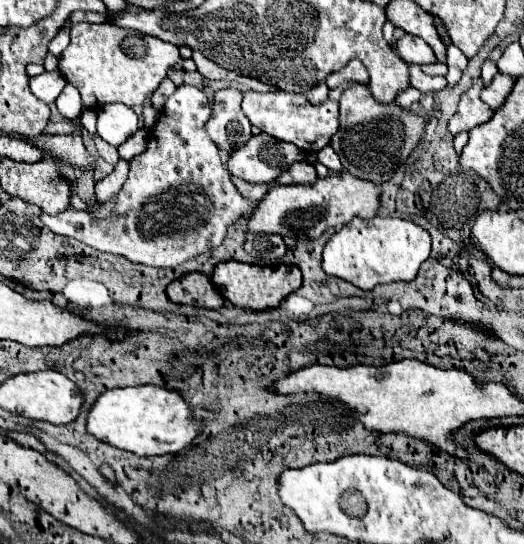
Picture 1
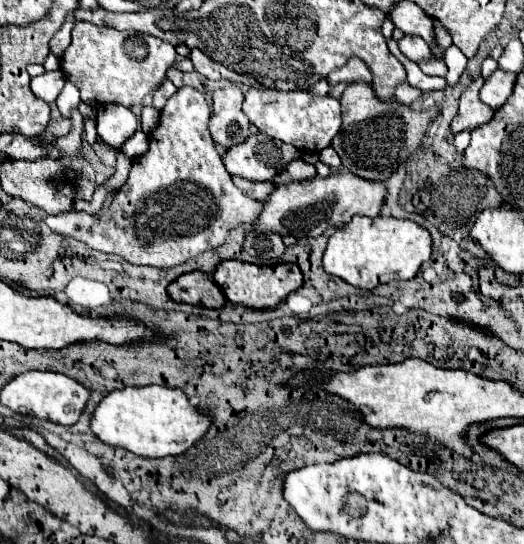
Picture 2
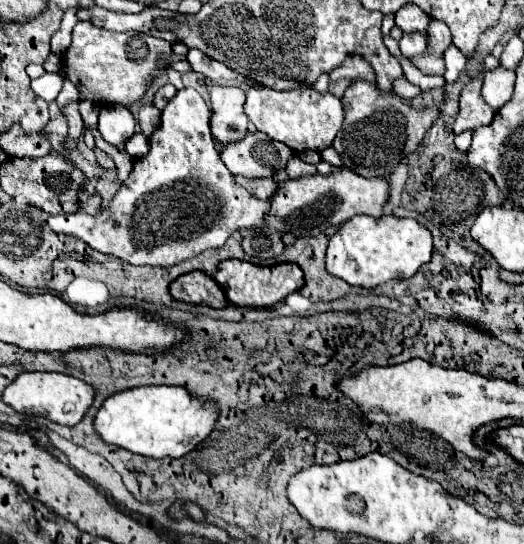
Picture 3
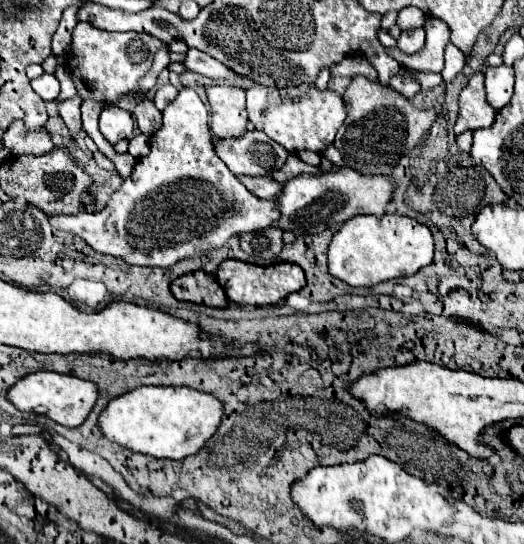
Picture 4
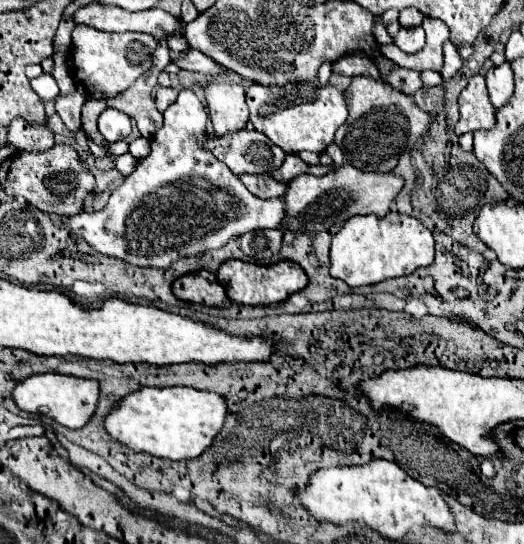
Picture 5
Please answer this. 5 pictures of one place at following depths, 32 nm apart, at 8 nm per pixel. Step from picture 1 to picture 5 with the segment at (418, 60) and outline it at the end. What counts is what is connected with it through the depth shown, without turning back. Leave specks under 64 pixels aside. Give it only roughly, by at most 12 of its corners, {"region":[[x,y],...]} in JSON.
{"region":[[400,28],[392,42],[406,54],[424,48],[422,28]]}

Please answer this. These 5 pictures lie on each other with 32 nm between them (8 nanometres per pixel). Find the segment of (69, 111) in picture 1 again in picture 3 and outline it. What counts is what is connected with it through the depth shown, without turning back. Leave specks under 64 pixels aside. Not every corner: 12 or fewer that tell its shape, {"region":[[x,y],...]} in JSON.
{"region":[[60,68],[64,84],[58,94],[58,106],[78,100],[78,88],[66,78],[66,72]]}

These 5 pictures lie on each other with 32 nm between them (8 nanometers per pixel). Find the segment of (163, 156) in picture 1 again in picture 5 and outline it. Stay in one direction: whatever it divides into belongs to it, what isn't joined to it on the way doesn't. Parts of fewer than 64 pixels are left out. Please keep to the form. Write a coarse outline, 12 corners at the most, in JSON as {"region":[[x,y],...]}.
{"region":[[180,90],[152,152],[100,212],[62,222],[136,266],[282,228],[202,148],[208,112]]}

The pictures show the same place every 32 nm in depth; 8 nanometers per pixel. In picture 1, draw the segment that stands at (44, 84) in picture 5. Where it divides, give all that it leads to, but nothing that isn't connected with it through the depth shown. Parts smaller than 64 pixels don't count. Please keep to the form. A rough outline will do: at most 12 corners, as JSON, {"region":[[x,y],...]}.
{"region":[[60,70],[30,78],[30,90],[46,104],[64,86]]}

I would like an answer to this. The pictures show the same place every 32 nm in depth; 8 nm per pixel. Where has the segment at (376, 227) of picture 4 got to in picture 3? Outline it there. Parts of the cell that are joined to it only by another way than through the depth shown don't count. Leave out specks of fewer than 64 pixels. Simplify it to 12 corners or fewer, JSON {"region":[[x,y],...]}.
{"region":[[354,216],[326,270],[350,286],[410,278],[432,258],[414,218]]}

